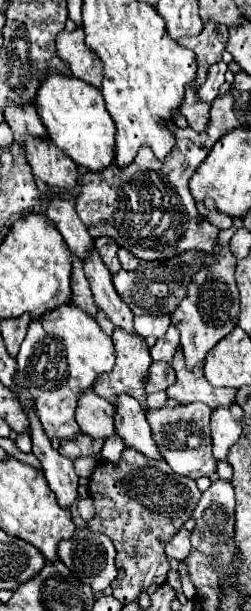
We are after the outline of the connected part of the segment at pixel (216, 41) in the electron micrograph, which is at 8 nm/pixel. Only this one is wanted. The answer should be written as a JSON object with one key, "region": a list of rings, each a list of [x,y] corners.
{"region":[[[206,23],[202,29],[202,35],[178,41],[182,47],[192,49],[196,53],[196,63],[198,63],[198,73],[194,81],[196,89],[200,89],[202,83],[206,81],[206,71],[210,69],[210,65],[222,59],[226,41],[228,41],[228,27],[218,25],[218,23]]]}

